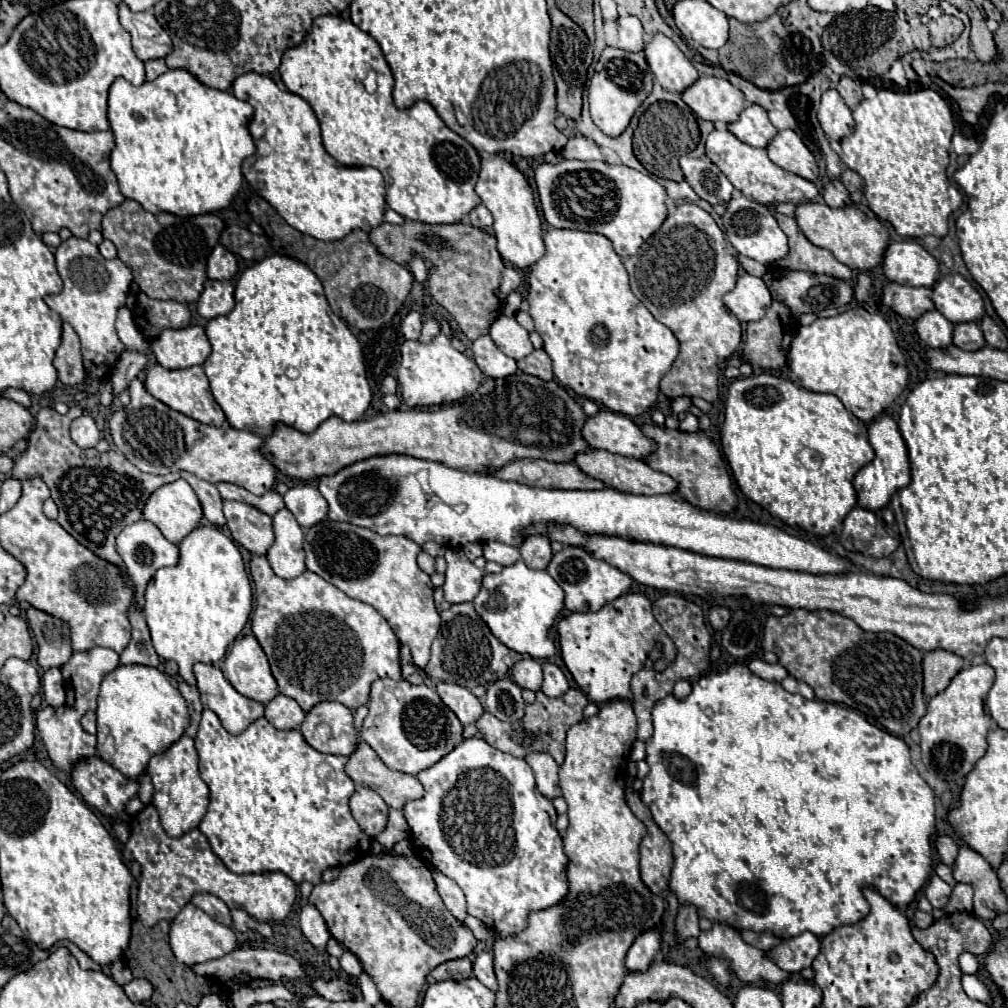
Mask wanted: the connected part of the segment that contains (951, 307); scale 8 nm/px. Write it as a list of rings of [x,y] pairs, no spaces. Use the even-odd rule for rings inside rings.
[[[957,273],[939,277],[939,281],[933,285],[933,303],[937,311],[955,325],[981,321],[985,315],[983,299],[977,289]]]

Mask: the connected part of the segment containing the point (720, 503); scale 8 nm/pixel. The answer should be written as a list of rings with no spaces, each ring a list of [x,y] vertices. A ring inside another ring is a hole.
[[[643,425],[643,433],[657,441],[657,451],[651,453],[645,461],[655,469],[669,477],[673,477],[679,483],[677,495],[687,499],[689,503],[695,503],[695,507],[703,507],[705,511],[715,513],[731,513],[737,507],[737,497],[733,491],[731,477],[727,473],[725,461],[717,447],[701,433],[683,433],[677,429],[657,427],[657,425]]]

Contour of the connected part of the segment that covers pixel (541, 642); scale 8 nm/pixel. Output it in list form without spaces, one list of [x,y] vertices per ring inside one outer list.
[[[517,561],[497,575],[487,575],[473,603],[481,619],[503,645],[521,655],[527,653],[533,659],[547,659],[555,655],[555,643],[549,631],[563,609],[563,595],[563,589],[547,571],[533,571],[523,561]]]

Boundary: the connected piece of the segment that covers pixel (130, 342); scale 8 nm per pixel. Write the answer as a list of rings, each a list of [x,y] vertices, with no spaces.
[[[121,307],[117,313],[117,335],[125,347],[125,351],[137,351],[137,353],[149,353],[149,343],[141,337],[141,333],[137,331],[133,319],[131,319],[131,311],[127,307]]]

